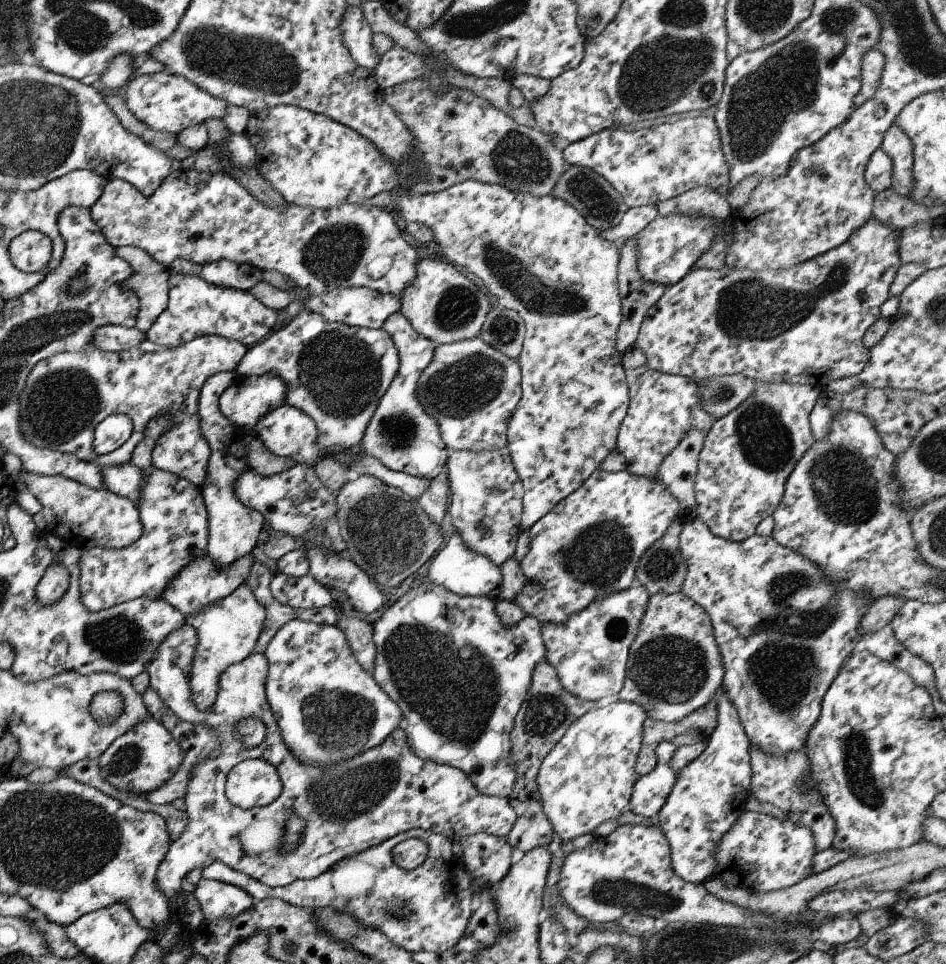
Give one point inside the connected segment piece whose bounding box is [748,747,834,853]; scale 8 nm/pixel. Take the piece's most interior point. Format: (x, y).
(775, 779)

